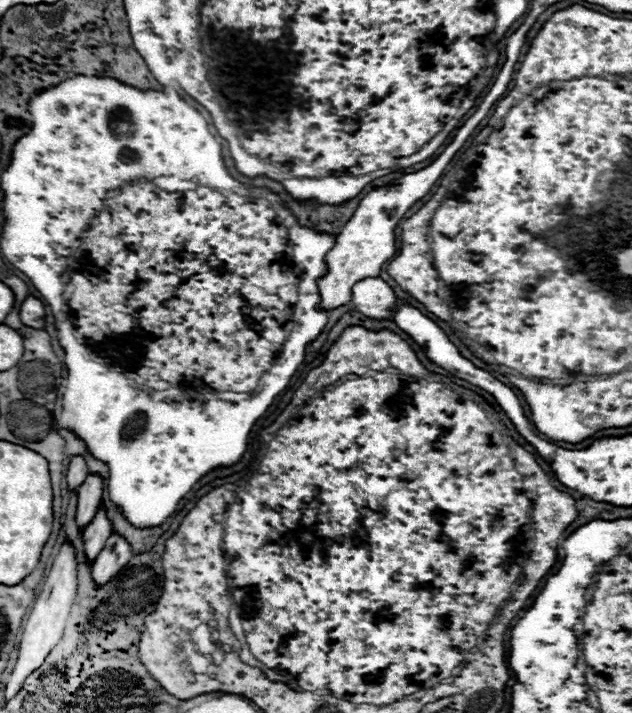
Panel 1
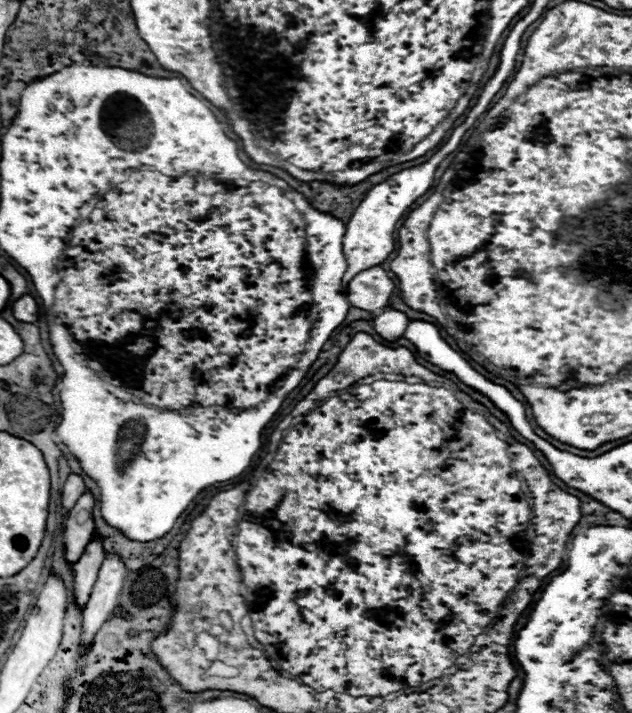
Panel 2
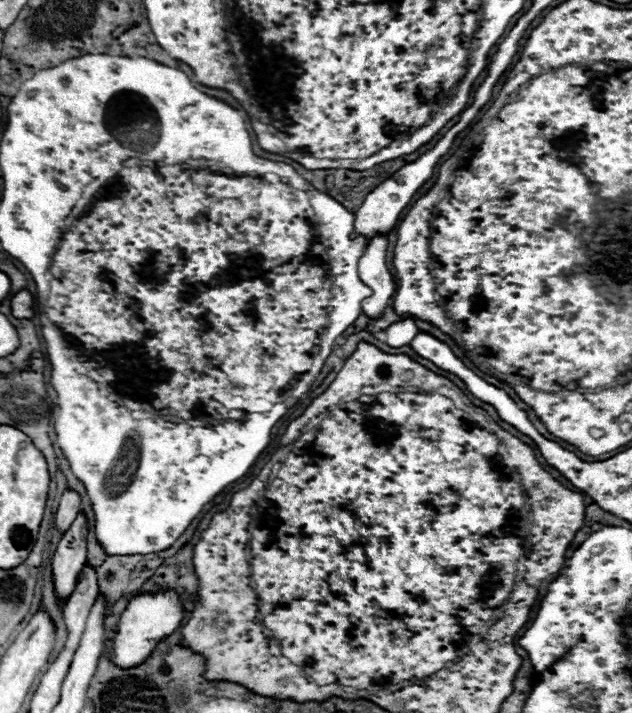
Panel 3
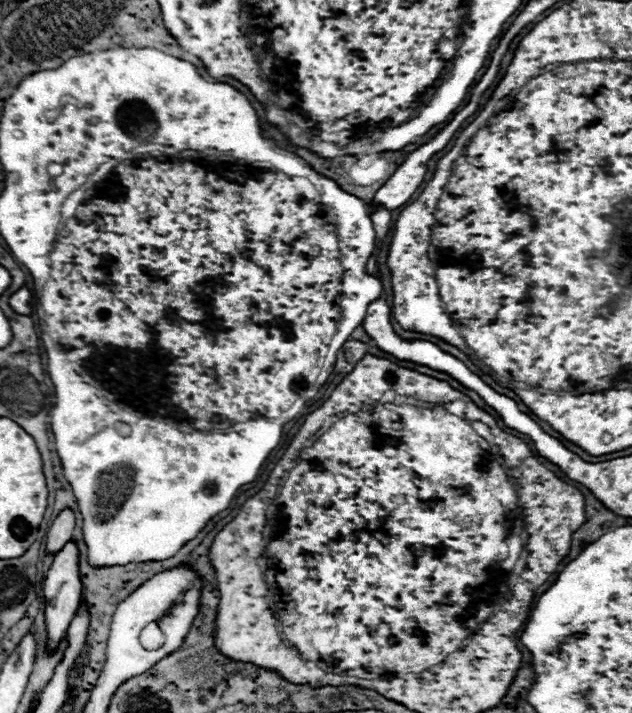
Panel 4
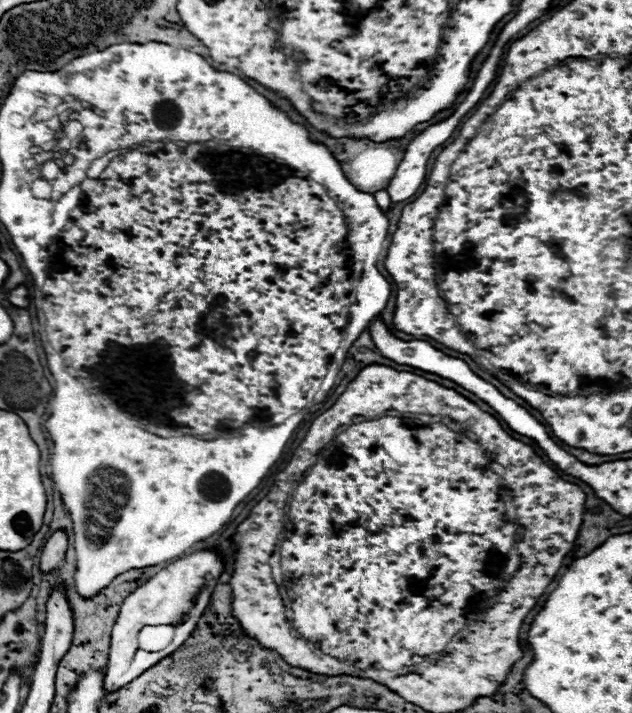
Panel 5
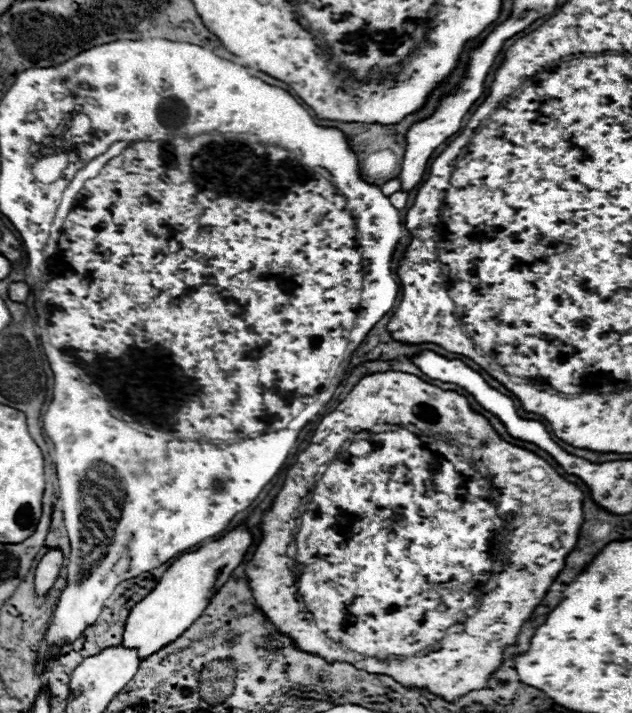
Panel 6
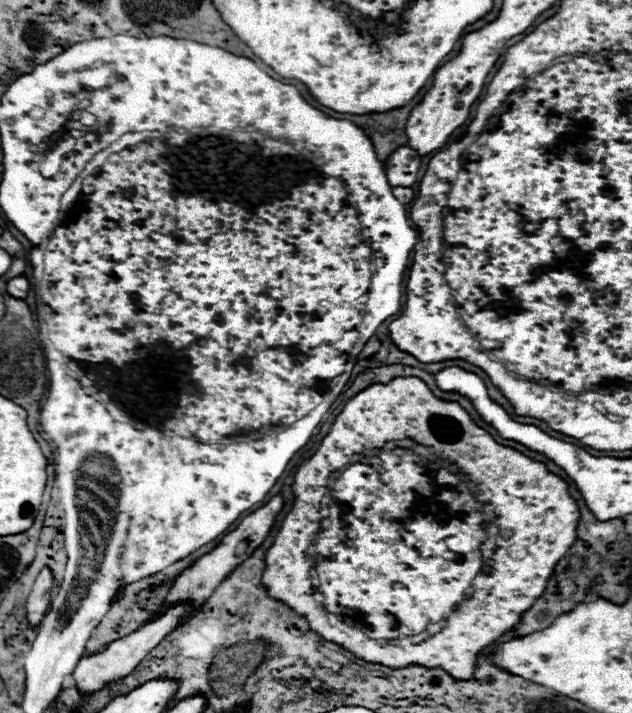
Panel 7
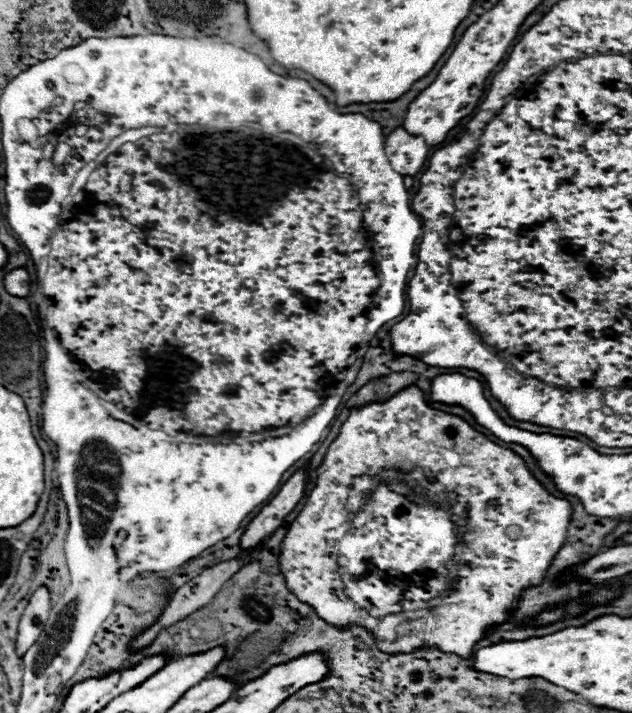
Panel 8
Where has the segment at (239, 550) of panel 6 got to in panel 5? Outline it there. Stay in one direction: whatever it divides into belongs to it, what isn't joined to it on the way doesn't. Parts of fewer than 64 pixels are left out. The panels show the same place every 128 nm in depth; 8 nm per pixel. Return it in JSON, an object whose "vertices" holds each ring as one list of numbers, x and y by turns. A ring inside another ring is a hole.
{"vertices":[[200,550,188,556,178,558,168,568,160,570,154,578,150,578,146,584,142,584,136,592,132,592,116,618,114,630,112,630,112,642,110,642,110,654,108,654,108,672,104,678,104,686,110,692,116,692,124,684,138,678,144,670,160,662,160,658,172,654,178,646,182,646,192,630,196,628,204,608,210,602,210,596,218,584,220,574,226,568,226,558,220,556,216,550],[148,624,172,624,174,626,174,640,158,652,146,652,138,646,138,634]]}

